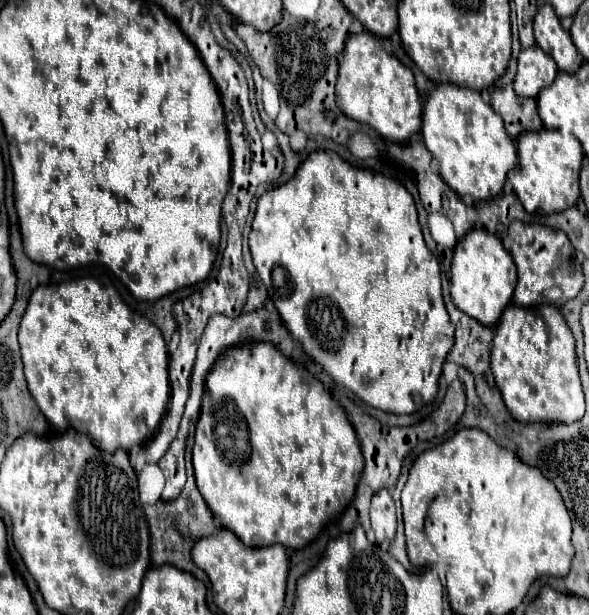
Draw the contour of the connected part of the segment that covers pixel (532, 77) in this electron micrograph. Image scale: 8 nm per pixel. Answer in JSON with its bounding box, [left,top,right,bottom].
[514,45,556,97]

